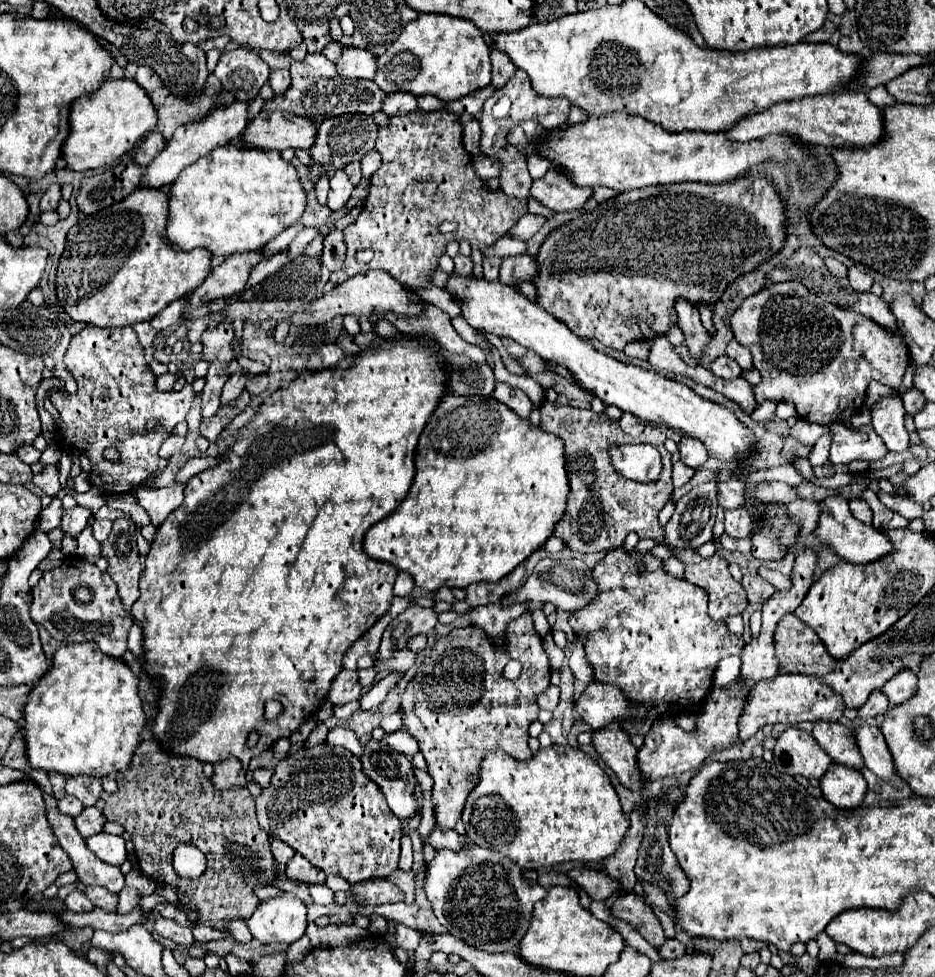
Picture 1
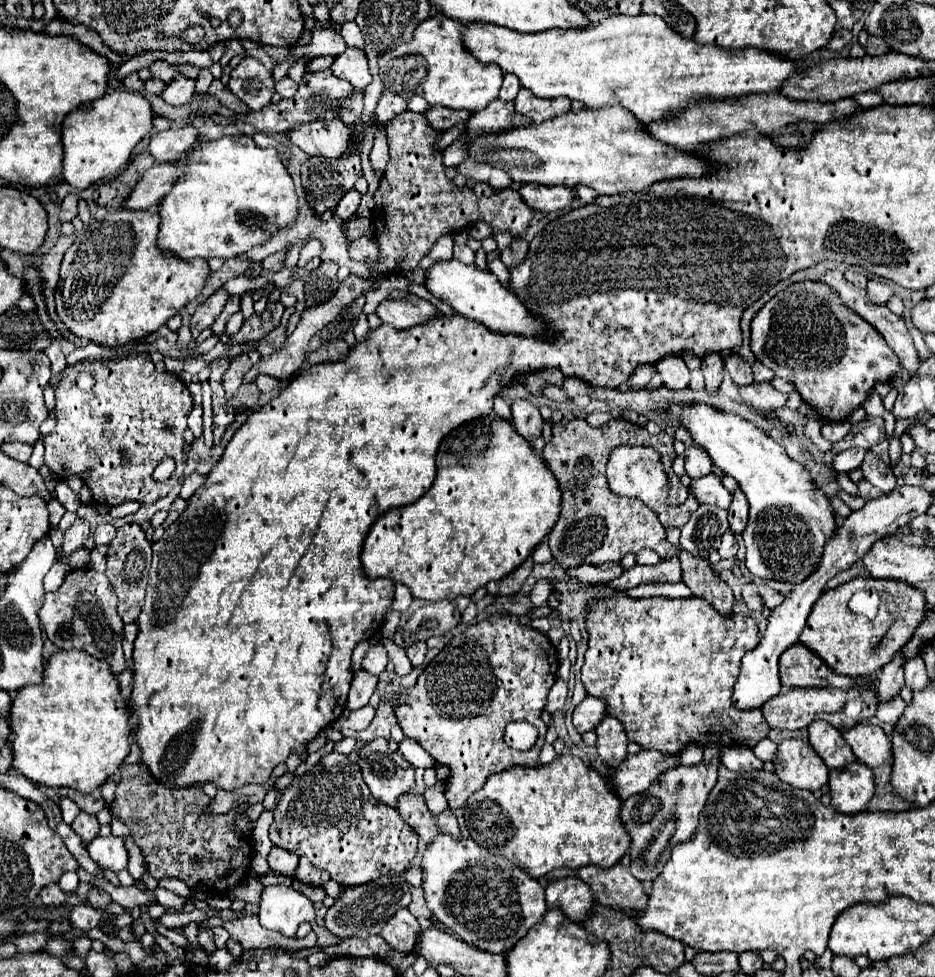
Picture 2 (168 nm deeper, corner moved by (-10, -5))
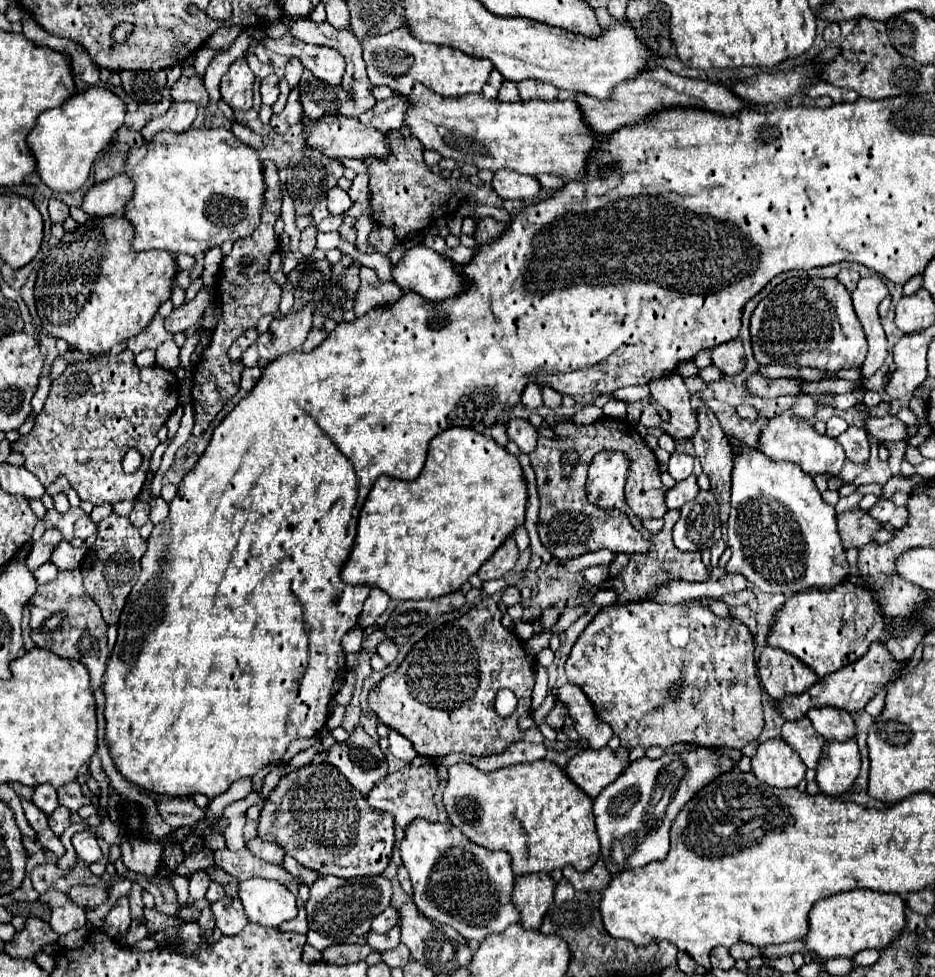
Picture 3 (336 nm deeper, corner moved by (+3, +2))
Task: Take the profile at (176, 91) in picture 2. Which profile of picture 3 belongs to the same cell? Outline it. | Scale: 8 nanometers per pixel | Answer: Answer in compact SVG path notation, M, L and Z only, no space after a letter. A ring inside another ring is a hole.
M194 75L194 77L180 77L174 87L168 89L168 95L174 99L174 101L192 101L192 103L198 103L198 107L208 107L210 103L210 97L204 89L204 81L200 75Z

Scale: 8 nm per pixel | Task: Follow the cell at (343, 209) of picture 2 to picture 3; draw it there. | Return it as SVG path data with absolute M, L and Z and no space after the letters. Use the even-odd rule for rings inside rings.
M332 187L328 191L328 209L332 215L342 215L344 211L348 211L350 205L352 205L352 199L340 187Z

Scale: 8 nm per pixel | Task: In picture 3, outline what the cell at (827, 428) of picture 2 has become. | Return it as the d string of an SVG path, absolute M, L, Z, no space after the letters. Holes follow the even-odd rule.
M832 417L826 423L826 435L828 437L838 437L840 433L844 433L848 429L848 423L842 417Z

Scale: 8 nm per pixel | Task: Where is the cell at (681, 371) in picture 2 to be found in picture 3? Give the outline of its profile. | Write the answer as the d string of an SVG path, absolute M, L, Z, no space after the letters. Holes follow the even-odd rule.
M674 369L664 377L652 379L648 385L654 401L670 411L670 421L662 425L662 429L672 437L692 437L696 429L696 413L690 405L690 393L680 373Z

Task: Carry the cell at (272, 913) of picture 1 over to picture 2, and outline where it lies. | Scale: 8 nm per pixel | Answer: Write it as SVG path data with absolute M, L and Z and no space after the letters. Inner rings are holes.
M285 884L263 888L259 902L259 922L263 928L277 930L287 938L293 938L299 924L313 920L313 902L301 892Z

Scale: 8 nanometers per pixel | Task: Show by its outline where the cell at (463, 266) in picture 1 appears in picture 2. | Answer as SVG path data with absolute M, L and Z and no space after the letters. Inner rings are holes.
M455 244L455 248L453 248L453 258L457 258L457 260L463 262L463 264L473 264L473 262L475 262L475 254L473 254L473 250L471 250L469 246L457 246L457 244Z

